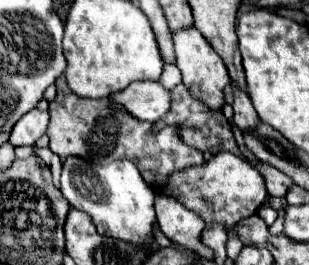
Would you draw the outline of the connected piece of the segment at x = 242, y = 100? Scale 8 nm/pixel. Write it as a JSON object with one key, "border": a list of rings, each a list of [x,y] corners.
{"border":[[[236,82],[230,84],[232,90],[234,90],[234,124],[246,132],[248,128],[254,128],[258,124],[258,116],[256,116],[256,110],[252,108],[252,102],[248,100],[248,94],[244,90],[238,88]]]}

